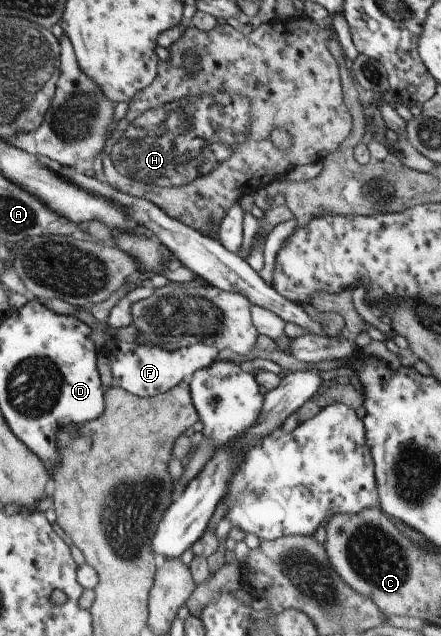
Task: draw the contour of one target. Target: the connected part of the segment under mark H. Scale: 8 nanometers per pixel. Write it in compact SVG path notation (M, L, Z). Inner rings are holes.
M291 16L283 19L274 19L271 23L262 24L262 23L252 23L251 26L246 31L238 31L234 29L229 24L217 24L212 30L200 30L199 28L189 27L183 37L174 42L169 46L169 51L171 54L171 59L168 62L162 62L159 60L157 75L155 79L147 86L144 87L141 91L138 91L128 103L128 110L125 117L119 121L118 126L115 127L114 133L111 135L109 141L106 142L104 147L103 154L103 180L107 181L108 184L115 188L116 190L122 191L123 193L128 193L134 195L136 198L143 198L155 203L155 205L167 215L170 215L172 218L178 219L183 222L185 225L200 231L203 235L211 236L212 238L217 238L216 235L218 231L215 227L219 227L222 219L225 217L226 211L230 209L231 205L239 203L239 199L242 196L246 196L247 194L252 194L255 191L260 190L261 188L274 188L279 179L281 179L281 174L288 171L289 168L295 167L296 165L307 165L310 163L315 163L316 161L323 161L330 153L333 153L346 139L349 137L349 133L351 133L351 125L353 125L353 118L351 118L351 114L349 114L349 109L345 106L345 102L343 102L343 89L342 83L340 80L340 71L338 70L338 61L334 58L334 55L329 51L327 47L327 40L331 36L329 29L322 28L317 21L313 21L311 19L307 19L305 17L295 17ZM186 56L192 56L196 60L196 66L198 70L196 72L192 72L186 68ZM273 129L285 129L285 131L291 134L293 137L293 145L287 151L281 151L281 149L277 149L273 143L271 143L271 132Z

